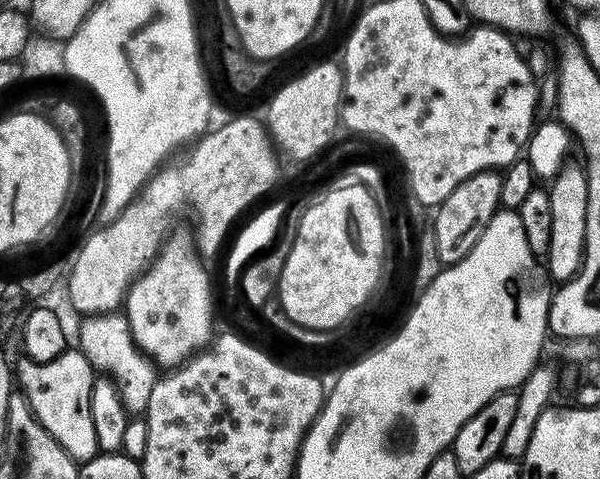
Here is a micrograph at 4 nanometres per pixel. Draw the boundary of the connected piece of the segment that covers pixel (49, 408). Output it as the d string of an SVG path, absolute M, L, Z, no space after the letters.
M79 349L66 350L64 355L48 364L32 364L32 369L22 371L19 379L23 383L23 395L36 413L45 430L67 451L67 455L78 463L98 456L95 423L92 422L92 389L96 379L93 366Z

